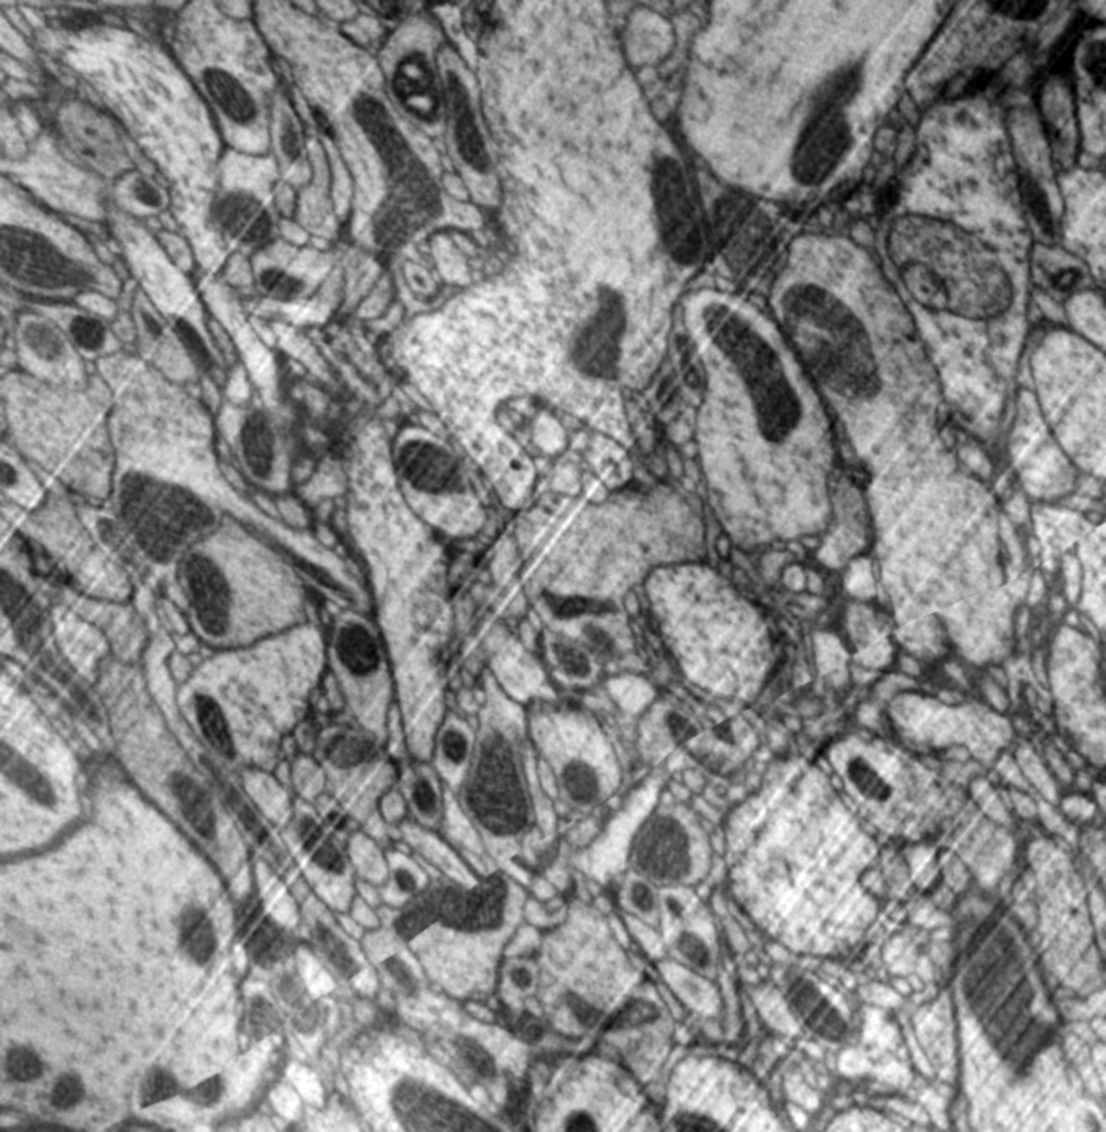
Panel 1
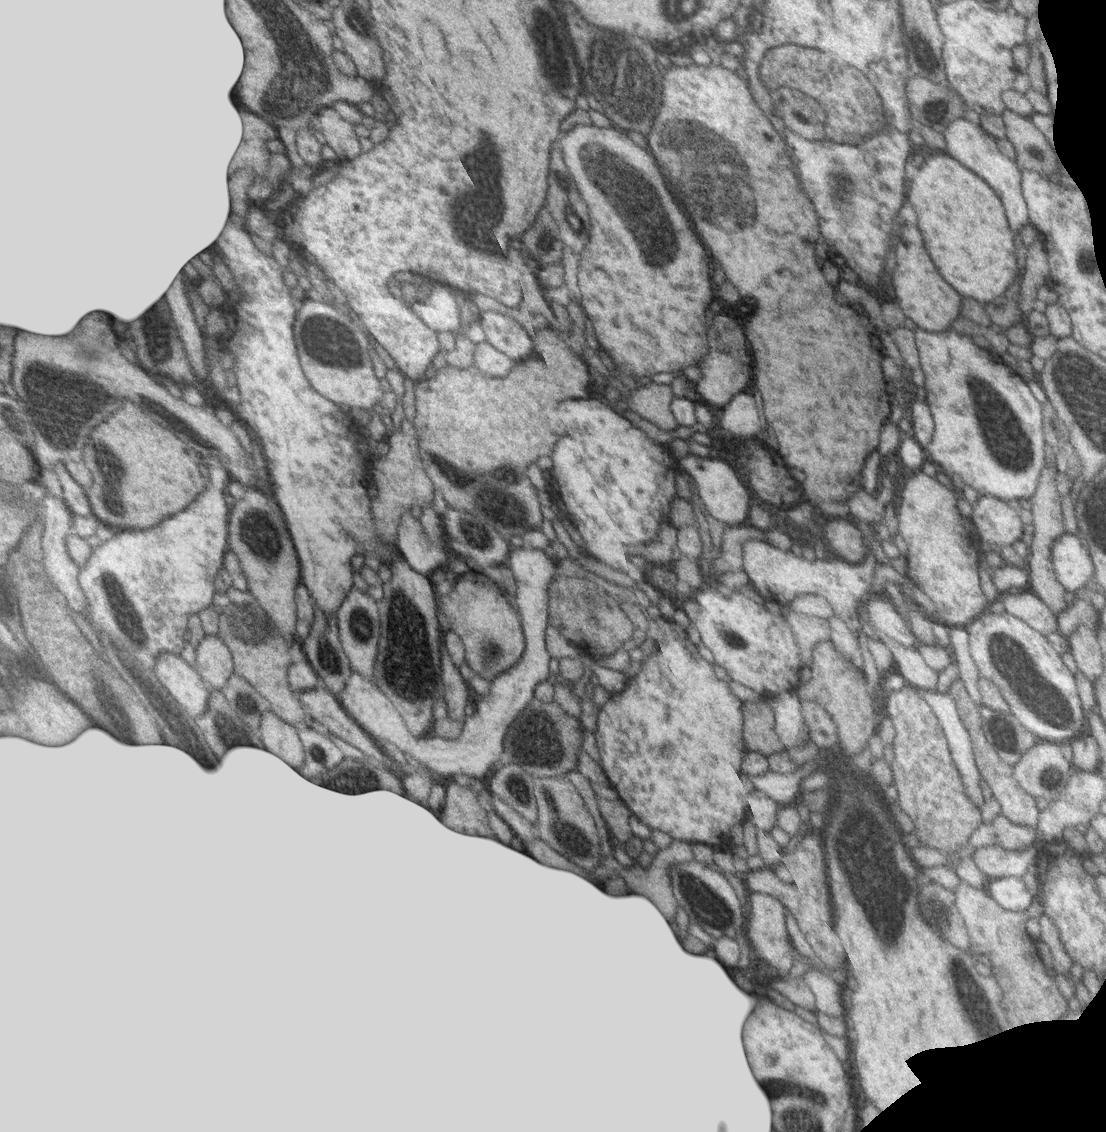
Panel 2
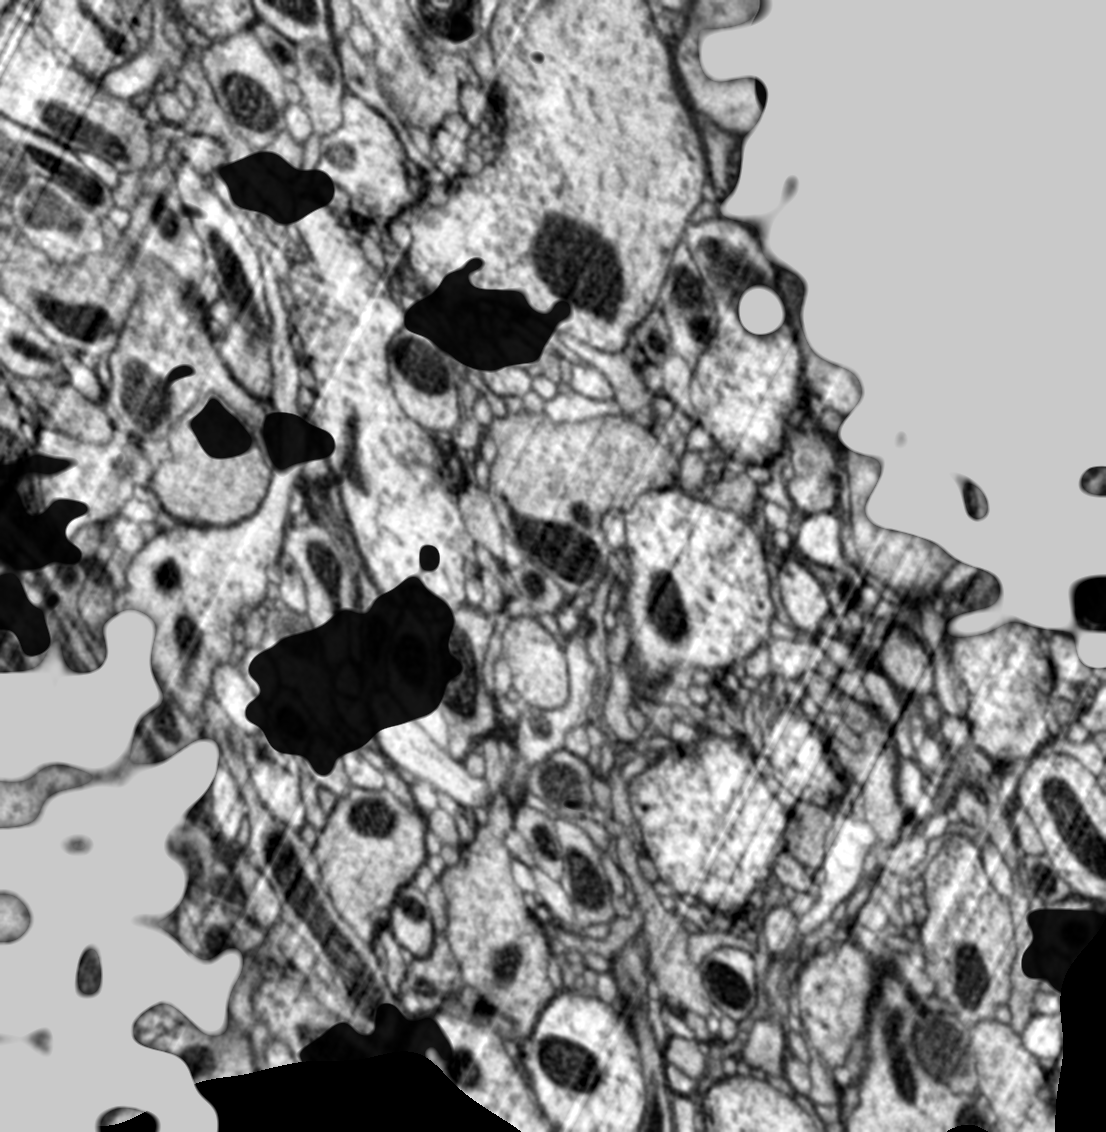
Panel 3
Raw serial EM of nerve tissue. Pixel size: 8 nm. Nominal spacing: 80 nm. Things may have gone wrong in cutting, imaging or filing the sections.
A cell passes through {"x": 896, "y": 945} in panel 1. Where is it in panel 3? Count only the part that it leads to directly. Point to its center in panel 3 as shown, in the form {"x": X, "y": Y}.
{"x": 781, "y": 925}

